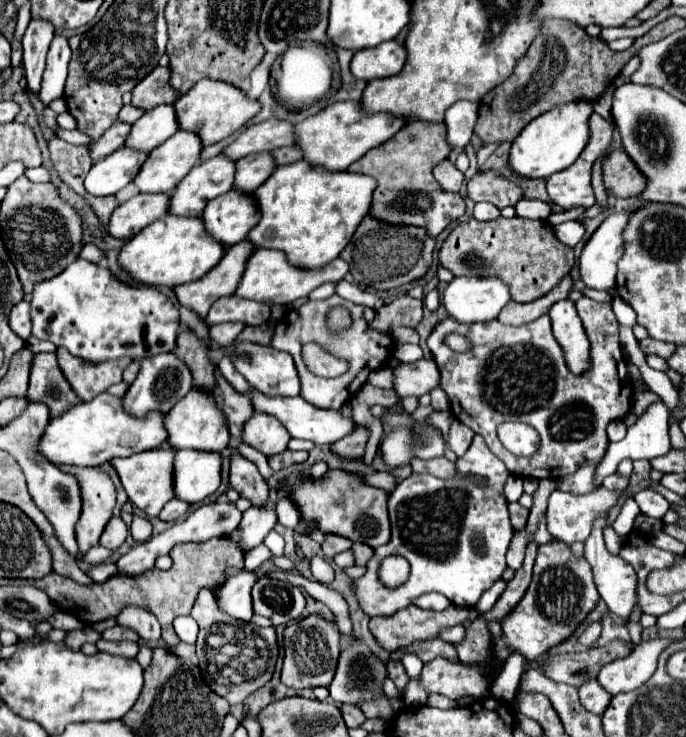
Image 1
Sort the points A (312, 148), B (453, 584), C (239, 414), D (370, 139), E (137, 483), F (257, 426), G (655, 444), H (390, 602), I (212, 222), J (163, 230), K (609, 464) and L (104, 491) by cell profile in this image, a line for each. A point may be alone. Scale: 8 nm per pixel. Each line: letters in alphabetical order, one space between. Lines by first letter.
A D
B H
C
E
F
G K
I
J
L

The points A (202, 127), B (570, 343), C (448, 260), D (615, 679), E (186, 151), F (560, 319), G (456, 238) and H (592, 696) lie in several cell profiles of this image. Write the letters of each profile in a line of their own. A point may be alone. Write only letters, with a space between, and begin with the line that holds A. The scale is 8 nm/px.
A
B F
C G
D
E
H

